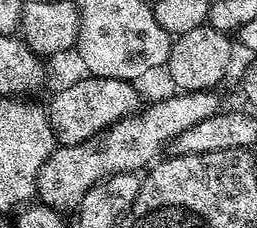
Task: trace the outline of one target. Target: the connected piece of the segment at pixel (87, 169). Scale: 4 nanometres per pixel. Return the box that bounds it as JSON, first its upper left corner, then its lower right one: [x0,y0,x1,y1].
[37,91,220,210]

